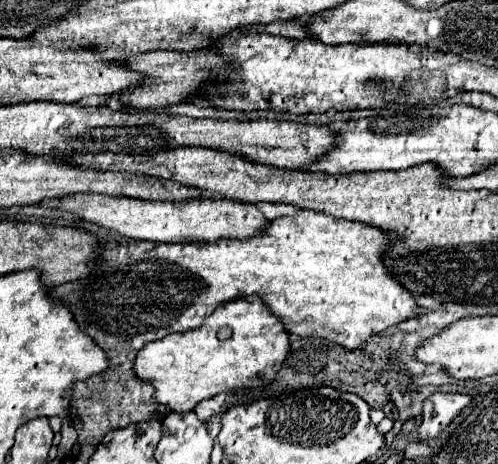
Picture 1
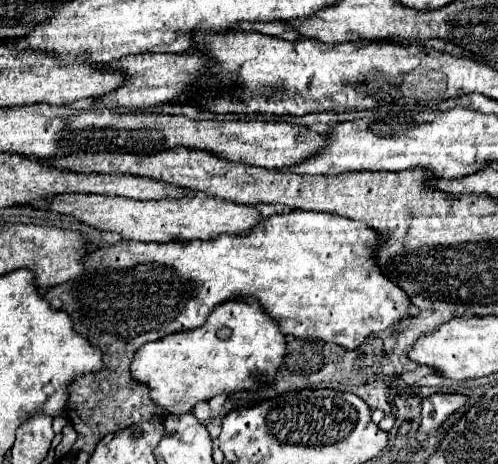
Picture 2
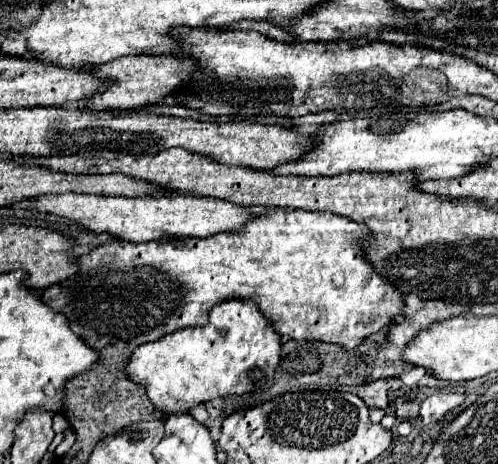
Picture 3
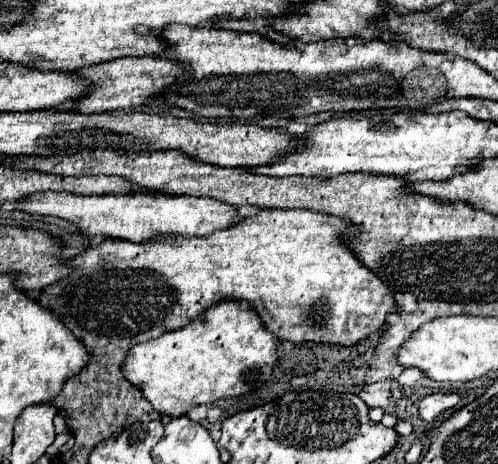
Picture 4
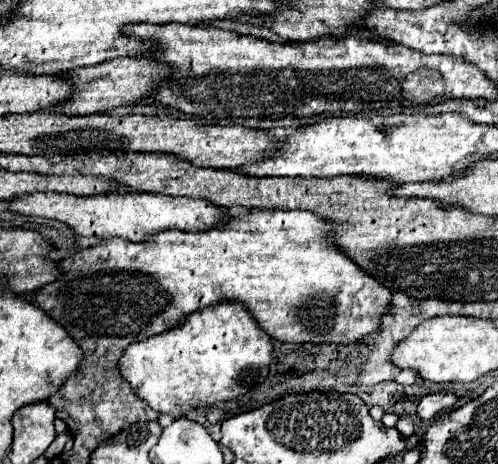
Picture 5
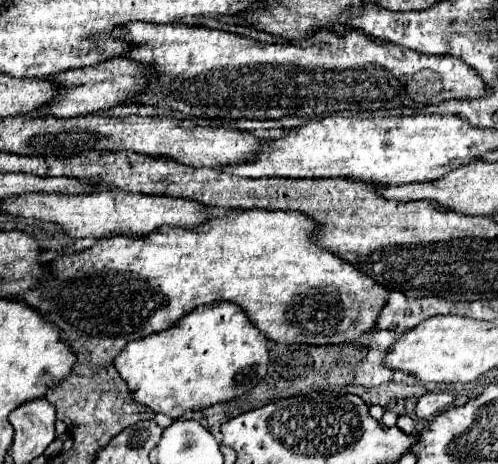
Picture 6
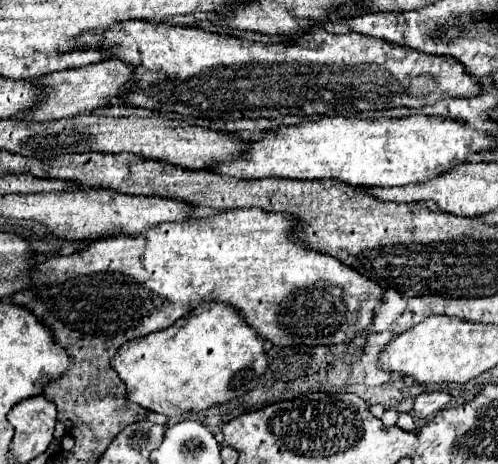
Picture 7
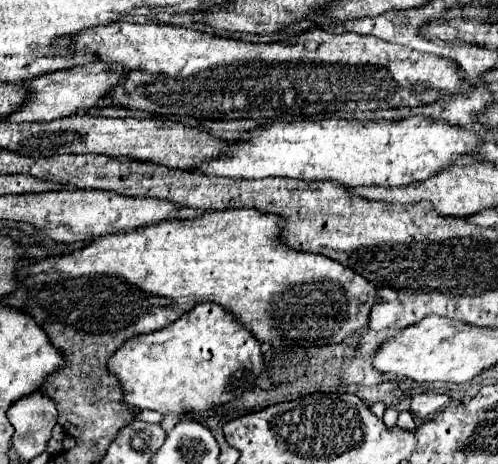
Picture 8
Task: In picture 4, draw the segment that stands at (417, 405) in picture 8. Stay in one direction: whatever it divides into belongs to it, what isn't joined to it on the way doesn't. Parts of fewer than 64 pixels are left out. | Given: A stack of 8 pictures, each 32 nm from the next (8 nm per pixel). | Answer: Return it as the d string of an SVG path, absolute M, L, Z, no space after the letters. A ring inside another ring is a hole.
M436 392L436 394L426 396L426 398L420 402L418 414L420 414L420 418L422 418L424 422L436 422L438 416L440 416L444 410L454 408L458 402L460 402L460 396L458 396L458 394Z

